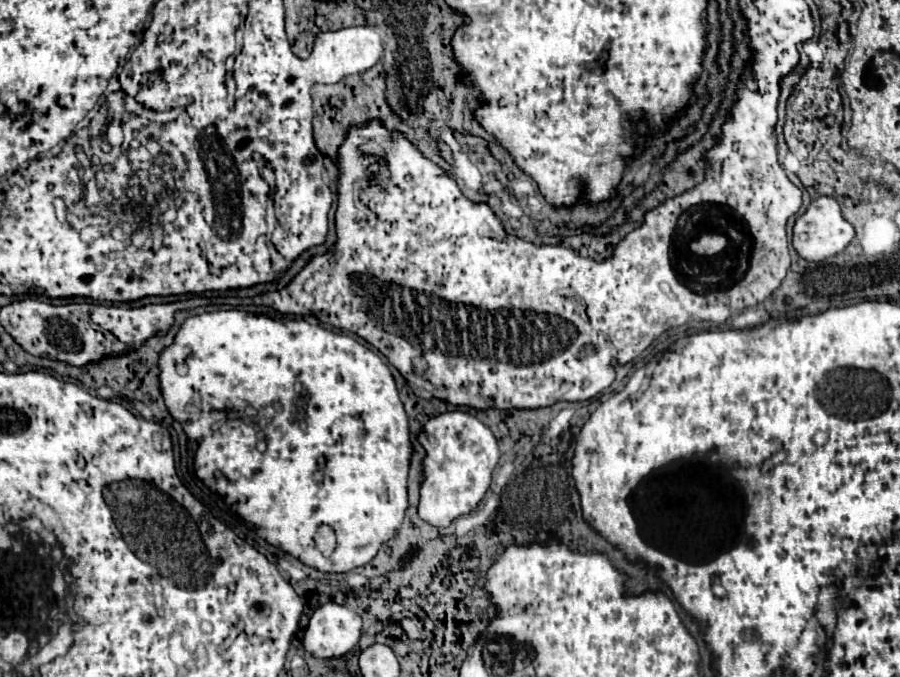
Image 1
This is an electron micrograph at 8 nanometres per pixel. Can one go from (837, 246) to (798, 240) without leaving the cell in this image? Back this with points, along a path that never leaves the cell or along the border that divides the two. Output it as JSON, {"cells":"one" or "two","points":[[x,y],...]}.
{"cells":"one","points":[[830,247]]}

